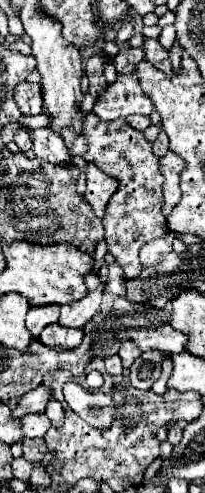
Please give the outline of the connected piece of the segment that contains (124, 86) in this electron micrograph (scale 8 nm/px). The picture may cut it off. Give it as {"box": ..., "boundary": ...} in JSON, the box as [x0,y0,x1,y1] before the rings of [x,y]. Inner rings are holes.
{"box":[93,76,153,120],"boundary":[[[119,76],[107,90],[97,98],[93,112],[101,120],[117,120],[131,114],[149,116],[153,110],[151,98],[141,90],[139,78],[133,76]]]}

